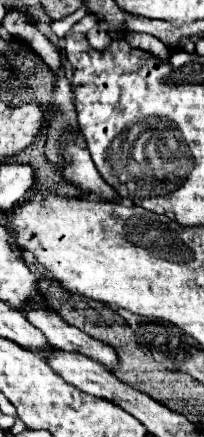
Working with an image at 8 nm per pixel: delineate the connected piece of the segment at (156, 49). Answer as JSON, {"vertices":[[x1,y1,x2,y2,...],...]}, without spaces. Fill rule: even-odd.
{"vertices":[[126,32,124,38,128,40,130,46,140,48,140,50,144,50,144,52,150,52,150,54,156,56,158,60,164,60,164,62,170,60,170,50,168,50,158,38,150,36,150,34,132,34,132,32]]}

